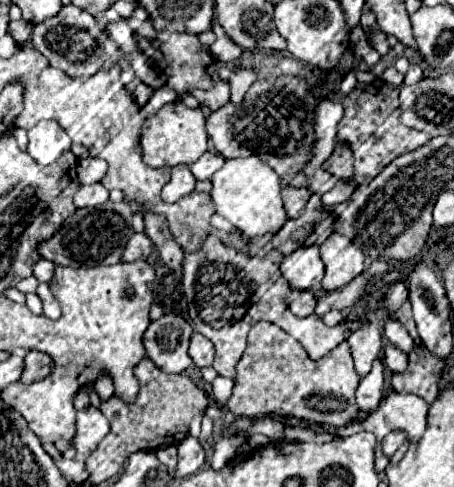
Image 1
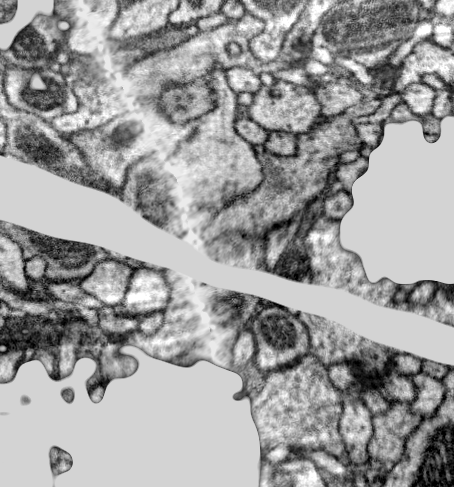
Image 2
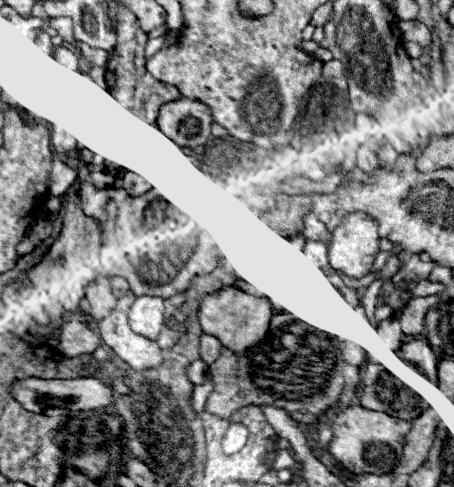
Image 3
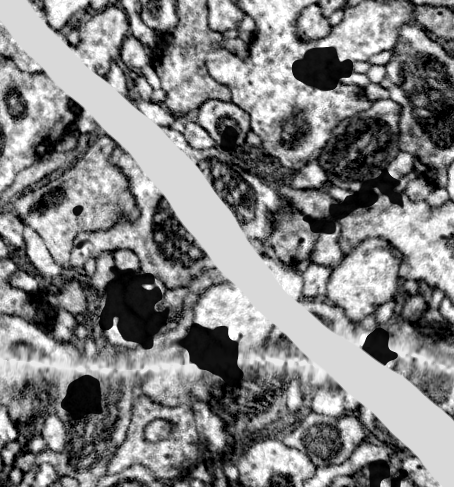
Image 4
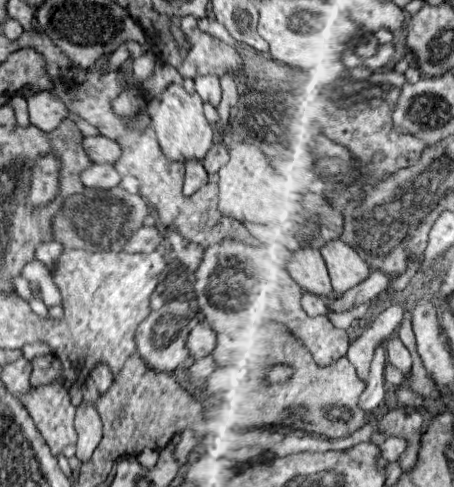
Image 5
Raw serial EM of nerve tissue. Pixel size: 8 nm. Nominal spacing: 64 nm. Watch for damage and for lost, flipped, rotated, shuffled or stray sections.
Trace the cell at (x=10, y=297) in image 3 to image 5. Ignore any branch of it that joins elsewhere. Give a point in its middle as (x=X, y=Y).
(x=373, y=394)

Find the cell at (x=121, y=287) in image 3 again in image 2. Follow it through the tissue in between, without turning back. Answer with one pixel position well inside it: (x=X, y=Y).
(x=150, y=324)

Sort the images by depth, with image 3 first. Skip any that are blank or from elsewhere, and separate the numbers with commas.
3, 4, 1, 5, 2

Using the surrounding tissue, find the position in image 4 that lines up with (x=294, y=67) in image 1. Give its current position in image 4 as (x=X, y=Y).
(x=265, y=431)

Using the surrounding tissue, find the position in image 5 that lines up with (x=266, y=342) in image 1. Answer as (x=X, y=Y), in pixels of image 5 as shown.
(x=272, y=344)

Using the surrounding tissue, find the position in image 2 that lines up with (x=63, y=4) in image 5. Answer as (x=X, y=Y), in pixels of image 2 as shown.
(x=394, y=1)

